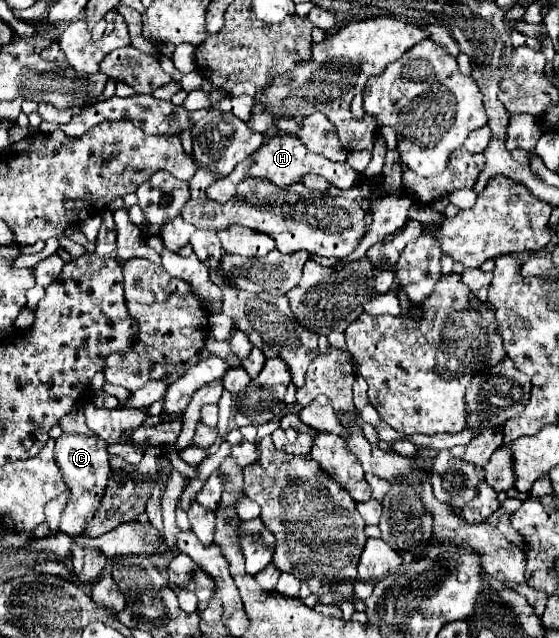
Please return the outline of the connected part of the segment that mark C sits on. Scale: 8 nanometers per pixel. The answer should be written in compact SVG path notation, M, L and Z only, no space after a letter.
M63 433L55 441L55 461L65 477L65 483L71 489L71 499L63 511L59 529L67 535L79 535L85 525L95 515L95 509L101 503L101 497L105 493L107 481L109 481L109 453L107 443L101 437L89 437L89 435L75 435L75 433Z

